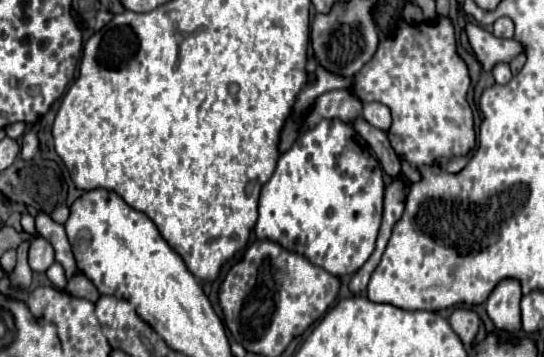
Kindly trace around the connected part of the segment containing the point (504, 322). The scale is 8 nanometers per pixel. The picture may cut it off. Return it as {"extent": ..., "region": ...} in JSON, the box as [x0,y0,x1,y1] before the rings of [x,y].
{"extent":[486,279,522,333],"region":[[[502,279],[486,299],[486,311],[496,329],[514,333],[520,325],[520,299],[522,289],[516,279]]]}

